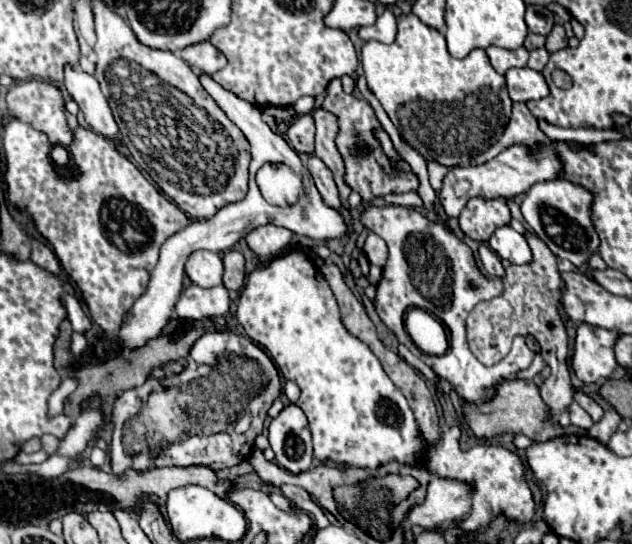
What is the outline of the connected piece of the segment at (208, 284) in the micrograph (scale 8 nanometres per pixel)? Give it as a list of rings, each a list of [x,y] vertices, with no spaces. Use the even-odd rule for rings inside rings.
[[[196,250],[186,262],[186,274],[188,278],[202,288],[212,288],[222,284],[222,274],[224,274],[224,264],[222,258],[216,252],[208,250]]]

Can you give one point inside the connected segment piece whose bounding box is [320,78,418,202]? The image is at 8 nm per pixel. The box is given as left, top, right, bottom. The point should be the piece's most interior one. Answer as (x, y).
(369, 172)

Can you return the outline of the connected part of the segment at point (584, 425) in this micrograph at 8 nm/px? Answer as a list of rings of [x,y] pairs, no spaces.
[[[572,402],[570,408],[568,408],[568,412],[570,412],[570,422],[572,422],[576,428],[580,428],[580,430],[584,430],[584,432],[588,432],[588,430],[592,428],[592,424],[594,424],[592,418],[586,414],[584,408],[580,408],[578,402]]]

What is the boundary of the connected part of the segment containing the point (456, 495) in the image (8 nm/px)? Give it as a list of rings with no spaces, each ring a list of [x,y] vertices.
[[[432,478],[426,500],[408,510],[406,522],[432,528],[442,522],[456,522],[470,510],[470,488],[464,482]]]

